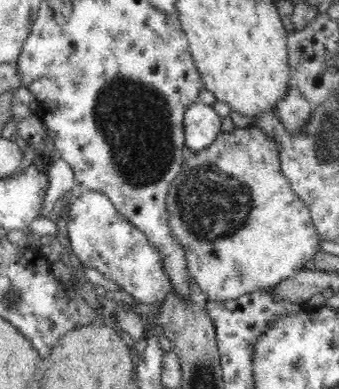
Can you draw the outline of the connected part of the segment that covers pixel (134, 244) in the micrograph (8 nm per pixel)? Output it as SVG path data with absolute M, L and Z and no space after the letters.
M84 190L70 202L67 219L72 251L82 265L97 269L139 303L149 306L163 303L165 296L172 291L169 275L164 272L164 255L147 241L140 229L115 209L106 195Z

